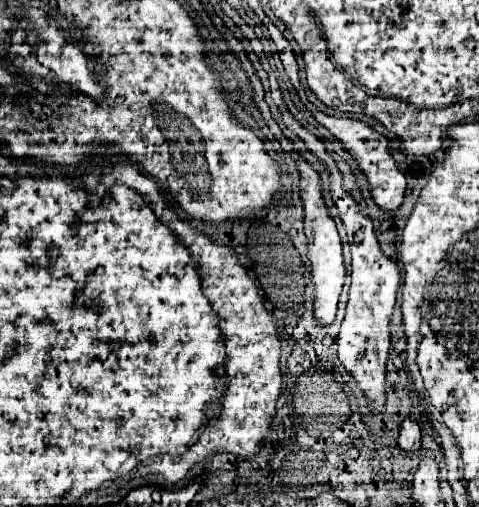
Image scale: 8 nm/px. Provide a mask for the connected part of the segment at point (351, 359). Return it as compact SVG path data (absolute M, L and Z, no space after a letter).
M266 68L266 70L268 70L268 82L270 82L270 96L272 96L274 104L278 106L278 110L282 112L282 122L306 144L306 150L310 150L314 156L318 156L318 160L324 162L326 170L330 172L330 198L332 198L334 206L338 208L338 216L342 218L348 236L352 238L358 232L364 234L364 242L360 240L358 248L352 248L352 254L356 258L360 258L362 262L352 262L354 272L352 272L350 300L346 306L346 318L342 322L340 336L338 336L338 360L344 366L344 370L354 378L354 382L358 384L362 394L370 400L370 406L372 406L370 412L380 414L380 412L384 412L384 406L386 406L386 360L388 360L388 350L390 350L390 316L392 316L392 310L396 304L396 292L400 286L400 270L390 258L386 258L382 254L376 234L374 234L372 220L366 214L362 214L358 204L354 202L354 198L342 190L342 176L340 176L334 160L326 154L324 144L292 118L292 114L288 112L288 108L282 100L276 78L272 76L270 68Z

